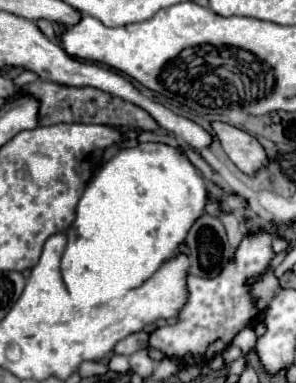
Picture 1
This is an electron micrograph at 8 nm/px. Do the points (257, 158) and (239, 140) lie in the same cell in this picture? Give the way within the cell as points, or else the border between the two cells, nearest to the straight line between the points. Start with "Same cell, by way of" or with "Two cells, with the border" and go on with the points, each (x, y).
Same cell, by way of (250, 148)

